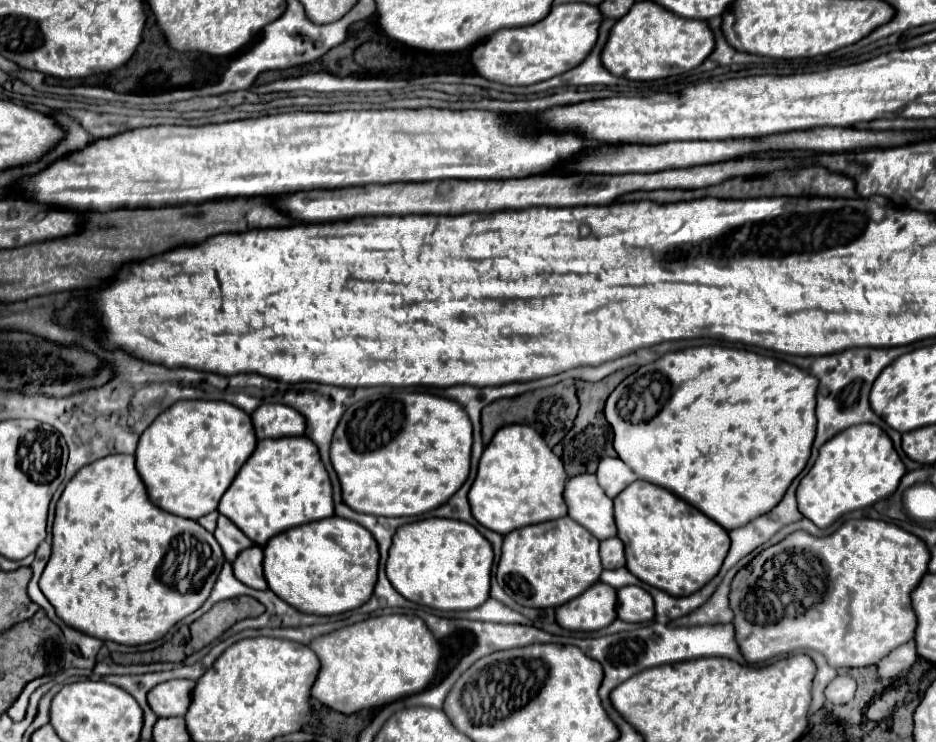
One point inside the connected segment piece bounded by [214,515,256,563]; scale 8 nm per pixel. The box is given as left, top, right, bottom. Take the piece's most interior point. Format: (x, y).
(232, 540)

